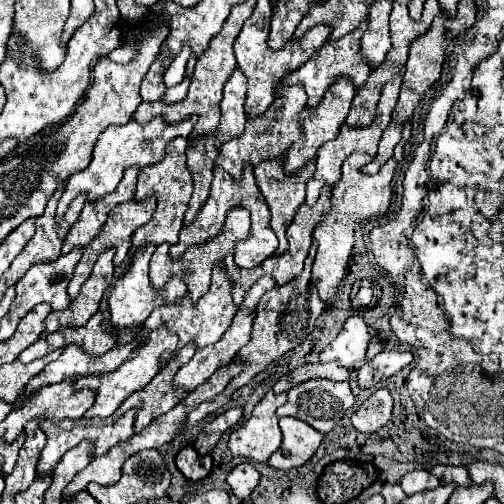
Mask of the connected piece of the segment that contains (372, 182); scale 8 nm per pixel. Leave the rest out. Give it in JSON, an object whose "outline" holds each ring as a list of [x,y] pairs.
{"outline":[[[408,119],[402,129],[402,143],[398,143],[394,149],[394,157],[390,161],[386,161],[376,175],[366,175],[360,171],[366,163],[372,161],[370,155],[366,155],[366,153],[352,153],[346,157],[346,161],[342,165],[342,179],[336,183],[336,187],[332,191],[332,199],[330,199],[332,209],[322,215],[322,221],[316,225],[316,229],[312,233],[312,237],[318,241],[318,251],[316,251],[316,259],[314,259],[314,267],[312,267],[312,281],[320,289],[322,301],[326,301],[328,305],[336,299],[338,285],[344,279],[344,273],[348,267],[348,257],[350,257],[350,251],[354,245],[356,225],[368,217],[384,215],[390,207],[390,201],[392,201],[390,181],[392,181],[398,161],[404,157],[404,145],[410,139],[410,129],[412,129],[412,123]]]}

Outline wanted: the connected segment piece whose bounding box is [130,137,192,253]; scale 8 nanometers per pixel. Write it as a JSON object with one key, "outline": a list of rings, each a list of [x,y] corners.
{"outline":[[[176,137],[172,139],[168,145],[166,145],[166,155],[162,161],[154,163],[154,165],[146,165],[140,169],[140,175],[138,175],[138,187],[136,187],[136,199],[144,199],[152,193],[158,195],[158,207],[152,215],[152,219],[138,227],[136,233],[132,235],[132,251],[136,251],[138,247],[142,247],[144,243],[154,243],[154,245],[160,245],[160,243],[178,243],[178,235],[180,235],[180,229],[182,229],[182,223],[184,223],[184,213],[188,209],[188,201],[190,201],[190,195],[192,195],[192,177],[188,173],[188,167],[186,167],[186,145],[188,141],[184,137]]]}

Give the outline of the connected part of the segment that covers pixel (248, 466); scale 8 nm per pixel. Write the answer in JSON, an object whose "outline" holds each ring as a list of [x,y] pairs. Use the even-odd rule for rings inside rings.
{"outline":[[[240,463],[230,471],[230,475],[226,477],[226,483],[236,497],[244,499],[254,491],[254,487],[258,485],[258,479],[260,479],[260,473],[254,469],[252,463]]]}

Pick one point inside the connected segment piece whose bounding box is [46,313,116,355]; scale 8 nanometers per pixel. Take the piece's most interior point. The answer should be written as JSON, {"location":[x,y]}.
{"location":[96,340]}

